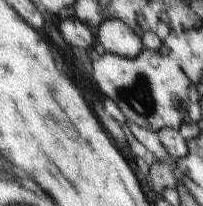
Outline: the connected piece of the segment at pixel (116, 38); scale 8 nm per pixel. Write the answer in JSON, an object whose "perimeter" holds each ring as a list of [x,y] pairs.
{"perimeter":[[[119,18],[105,19],[96,30],[97,41],[105,50],[132,59],[145,49],[142,36]]]}

